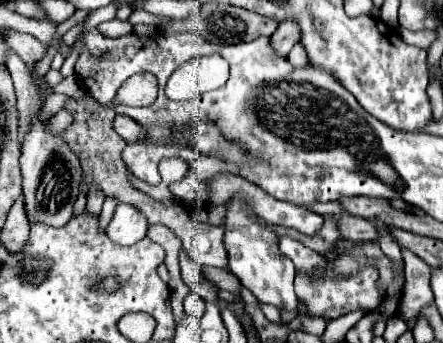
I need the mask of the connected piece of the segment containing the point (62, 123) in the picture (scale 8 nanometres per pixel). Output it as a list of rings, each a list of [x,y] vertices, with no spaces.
[[[60,110],[56,116],[52,116],[50,118],[50,124],[48,124],[48,130],[50,132],[54,132],[54,134],[62,134],[66,128],[68,128],[68,124],[72,122],[72,116],[66,112],[66,110]]]

